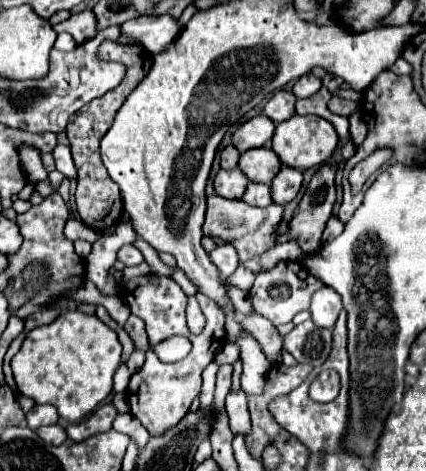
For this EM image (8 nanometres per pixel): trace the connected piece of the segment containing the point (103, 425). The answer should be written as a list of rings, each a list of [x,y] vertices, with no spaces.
[[[102,404],[100,408],[96,408],[88,418],[84,418],[82,422],[76,422],[76,424],[70,424],[66,428],[68,432],[68,438],[74,440],[74,442],[80,442],[80,440],[86,440],[94,434],[100,434],[100,432],[108,432],[112,428],[112,422],[116,418],[116,408],[114,404]]]

